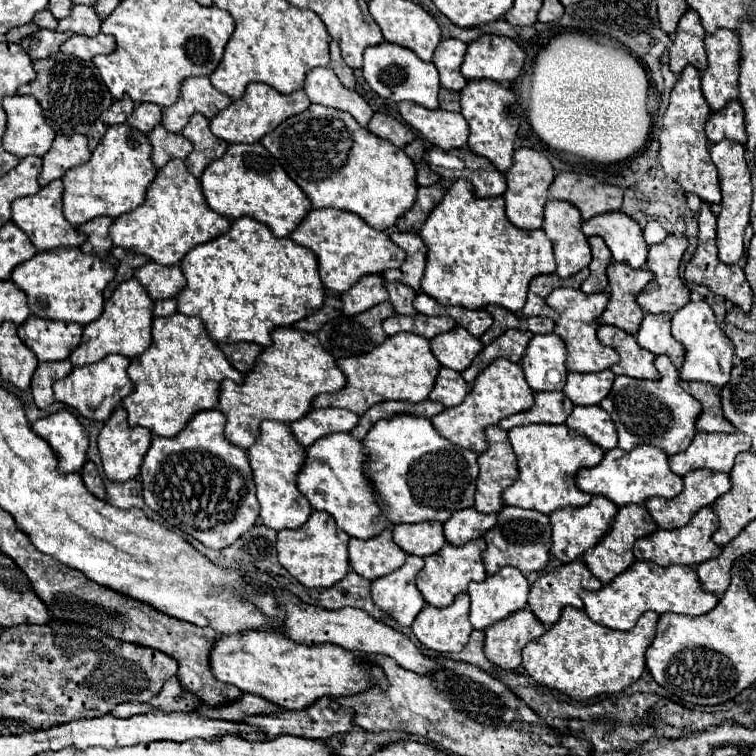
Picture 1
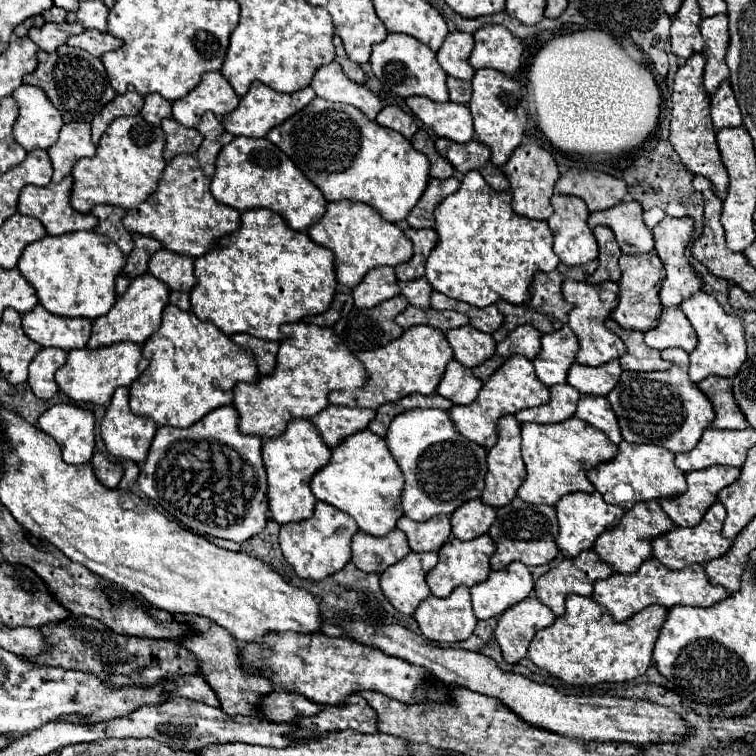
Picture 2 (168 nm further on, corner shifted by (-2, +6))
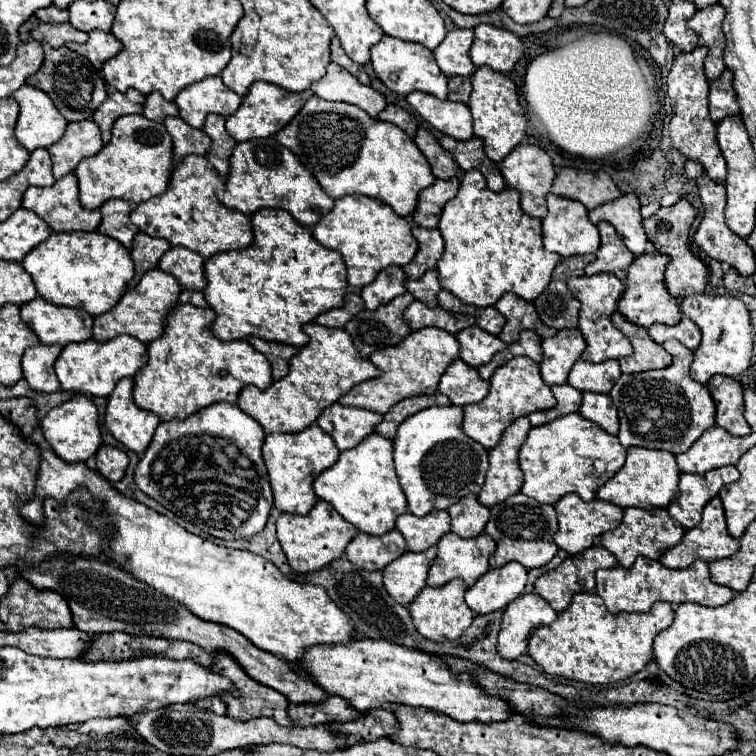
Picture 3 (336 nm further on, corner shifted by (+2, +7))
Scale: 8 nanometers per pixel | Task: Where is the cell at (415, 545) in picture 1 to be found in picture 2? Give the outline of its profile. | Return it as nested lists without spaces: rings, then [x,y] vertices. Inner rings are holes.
[[[403,515],[397,527],[407,535],[411,551],[439,551],[451,535],[451,521],[447,515],[435,515],[427,523],[417,523]]]

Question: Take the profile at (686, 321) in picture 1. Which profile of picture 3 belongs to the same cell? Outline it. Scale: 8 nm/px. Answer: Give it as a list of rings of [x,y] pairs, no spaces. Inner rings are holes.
[[[693,294],[685,296],[679,304],[683,316],[693,320],[701,328],[701,344],[693,352],[691,378],[705,384],[711,376],[739,376],[751,364],[751,346],[753,346],[753,328],[749,322],[749,312],[745,304],[735,296],[709,296]]]

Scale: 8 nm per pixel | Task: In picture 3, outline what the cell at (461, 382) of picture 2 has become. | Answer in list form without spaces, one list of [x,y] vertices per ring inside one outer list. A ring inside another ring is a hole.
[[[455,360],[447,366],[445,374],[439,382],[439,392],[449,396],[451,404],[455,406],[467,406],[473,402],[481,402],[487,396],[489,382],[479,376],[479,372],[463,360]]]

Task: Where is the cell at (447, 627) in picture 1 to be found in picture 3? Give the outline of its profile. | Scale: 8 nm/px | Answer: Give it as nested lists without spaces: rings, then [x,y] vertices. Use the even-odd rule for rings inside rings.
[[[459,578],[447,582],[441,588],[425,586],[421,590],[421,594],[409,606],[409,612],[413,616],[413,624],[419,630],[419,634],[433,640],[433,642],[447,642],[447,640],[459,638],[473,622],[473,612],[467,608],[465,598],[463,598],[465,590],[467,590],[467,586]]]

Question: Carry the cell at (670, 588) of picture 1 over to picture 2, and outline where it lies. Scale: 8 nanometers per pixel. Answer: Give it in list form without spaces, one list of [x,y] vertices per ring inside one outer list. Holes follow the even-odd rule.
[[[655,557],[643,561],[643,565],[639,567],[637,573],[631,575],[621,575],[621,573],[613,573],[607,579],[599,579],[593,585],[593,599],[607,607],[607,611],[611,613],[613,619],[623,621],[633,617],[635,613],[643,611],[649,605],[663,605],[667,609],[675,607],[675,605],[695,605],[695,607],[711,607],[719,601],[723,601],[727,597],[727,589],[719,587],[719,585],[711,585],[703,565],[695,563],[689,565],[685,569],[673,571],[667,569],[665,565],[661,565]]]

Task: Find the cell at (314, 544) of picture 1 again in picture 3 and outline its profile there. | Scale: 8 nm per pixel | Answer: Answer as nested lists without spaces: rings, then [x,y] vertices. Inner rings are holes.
[[[317,500],[317,504],[307,516],[281,514],[277,518],[277,540],[281,542],[289,566],[299,574],[315,572],[337,560],[357,532],[359,530],[351,522],[347,522],[329,502],[323,500]]]

